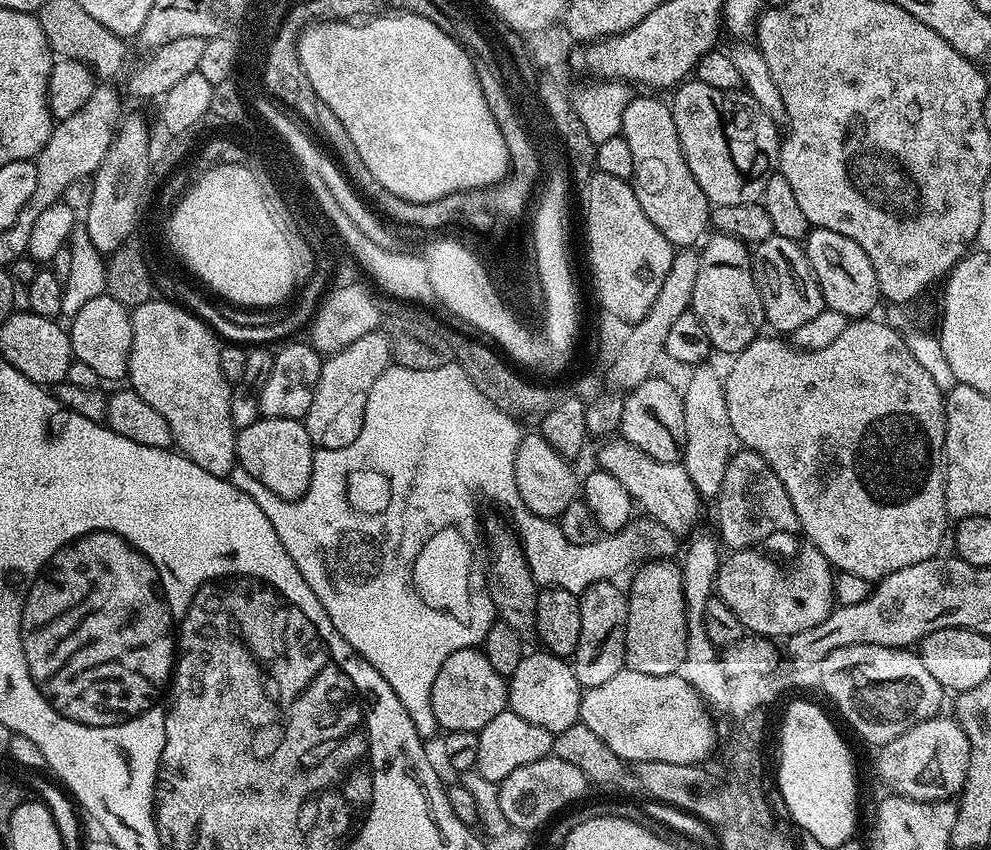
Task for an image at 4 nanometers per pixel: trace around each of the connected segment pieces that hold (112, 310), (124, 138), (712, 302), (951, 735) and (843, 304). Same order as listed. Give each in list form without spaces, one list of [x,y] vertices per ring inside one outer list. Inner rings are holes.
[[[107,294],[86,303],[70,320],[72,354],[75,359],[86,362],[102,382],[123,381],[128,374],[130,342],[132,341],[132,314],[128,307]]]
[[[125,115],[106,158],[91,177],[93,197],[82,220],[90,241],[101,254],[111,254],[129,243],[128,235],[135,230],[136,215],[140,212],[140,195],[149,187],[149,171],[148,128],[142,117]]]
[[[716,232],[703,241],[699,254],[700,265],[698,278],[694,281],[691,311],[702,322],[709,345],[715,351],[717,348],[720,352],[735,354],[746,350],[766,324],[763,298],[752,272],[753,253],[744,241],[725,232]]]
[[[937,714],[926,722],[918,722],[910,726],[898,738],[879,749],[880,776],[889,784],[891,791],[897,796],[905,796],[911,800],[930,802],[931,800],[952,800],[959,797],[966,782],[966,770],[970,770],[970,742],[966,740],[966,730],[951,715]]]
[[[812,228],[804,237],[802,247],[821,288],[825,308],[838,310],[838,314],[846,314],[850,318],[868,318],[875,313],[872,311],[876,303],[882,300],[878,274],[874,274],[874,266],[870,266],[866,250],[862,250],[854,238],[846,238],[846,234],[834,234],[834,230]]]

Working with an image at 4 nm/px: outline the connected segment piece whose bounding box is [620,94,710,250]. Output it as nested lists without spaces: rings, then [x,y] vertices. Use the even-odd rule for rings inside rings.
[[[633,95],[629,99],[620,127],[626,146],[630,146],[630,155],[634,158],[634,174],[630,183],[638,198],[638,206],[642,206],[646,218],[662,230],[673,249],[691,248],[699,245],[709,231],[710,205],[706,194],[702,194],[702,186],[694,182],[690,166],[686,166],[671,107],[656,97],[659,95],[644,95],[648,96]]]

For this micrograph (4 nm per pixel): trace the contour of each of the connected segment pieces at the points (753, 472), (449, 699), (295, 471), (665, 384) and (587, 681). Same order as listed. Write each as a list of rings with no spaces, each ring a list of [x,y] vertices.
[[[741,447],[733,451],[725,467],[725,477],[716,505],[716,524],[720,527],[718,540],[728,550],[756,548],[763,540],[771,538],[775,532],[800,532],[798,514],[794,514],[794,502],[786,494],[786,486],[778,482],[778,474],[757,452]]]
[[[479,647],[463,648],[442,662],[442,670],[434,678],[430,702],[437,725],[444,732],[479,732],[490,718],[498,718],[508,708],[508,682],[490,666],[490,658]]]
[[[263,417],[236,434],[236,462],[283,500],[301,500],[310,486],[314,445],[303,419]]]
[[[660,374],[649,376],[646,382],[642,382],[624,396],[622,422],[618,432],[628,444],[642,450],[642,454],[650,454],[650,458],[658,462],[681,463],[684,459],[686,442],[681,389],[679,387],[676,389],[670,381],[663,380]]]
[[[603,580],[592,584],[580,596],[582,614],[582,634],[578,634],[576,655],[571,661],[574,674],[581,689],[597,688],[602,682],[610,682],[614,674],[625,668],[626,622],[628,621],[628,598],[619,583]]]

